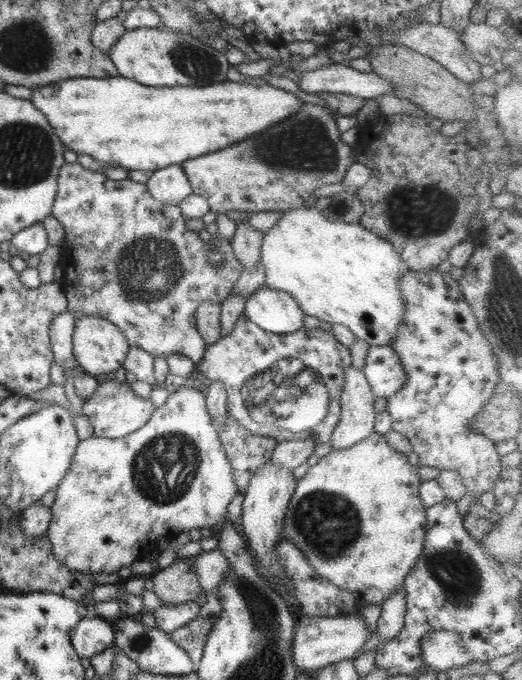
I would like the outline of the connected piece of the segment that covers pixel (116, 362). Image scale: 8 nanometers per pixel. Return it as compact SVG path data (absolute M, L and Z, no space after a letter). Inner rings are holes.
M88 315L85 318L74 320L75 330L73 333L73 354L77 364L80 365L85 373L91 376L110 375L123 367L127 353L131 348L124 334L104 318L97 318Z

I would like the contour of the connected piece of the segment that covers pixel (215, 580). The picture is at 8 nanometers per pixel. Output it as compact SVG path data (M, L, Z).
M220 549L209 552L202 551L194 557L190 557L190 564L194 566L194 572L198 574L202 591L214 592L222 583L224 575L230 573L230 562Z

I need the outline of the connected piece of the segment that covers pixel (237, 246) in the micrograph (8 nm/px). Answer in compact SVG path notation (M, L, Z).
M239 222L230 243L244 269L256 268L261 262L261 246L264 233L248 226L246 222Z

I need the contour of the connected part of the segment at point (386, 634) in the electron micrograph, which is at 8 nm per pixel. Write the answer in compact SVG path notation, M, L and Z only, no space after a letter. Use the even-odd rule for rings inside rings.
M400 590L398 594L388 596L381 604L382 615L376 624L375 636L380 636L385 642L394 639L394 636L402 630L406 611L406 594Z

